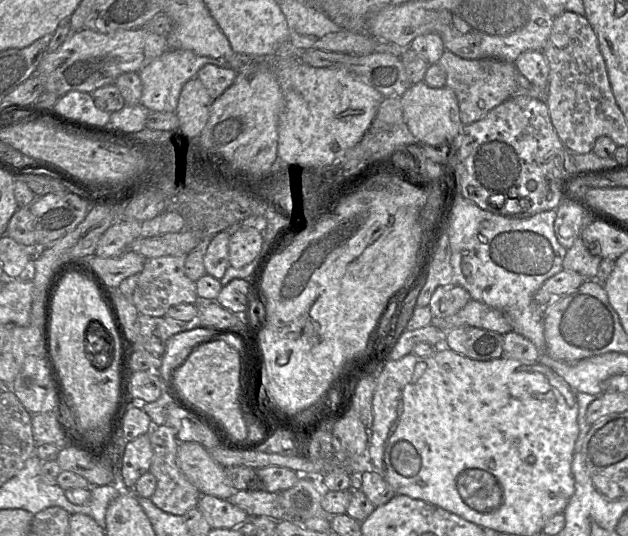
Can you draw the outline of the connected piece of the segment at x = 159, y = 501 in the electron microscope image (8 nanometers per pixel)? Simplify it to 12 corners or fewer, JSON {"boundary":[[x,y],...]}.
{"boundary":[[152,426],[150,499],[183,516],[201,493],[177,464],[177,432]]}

